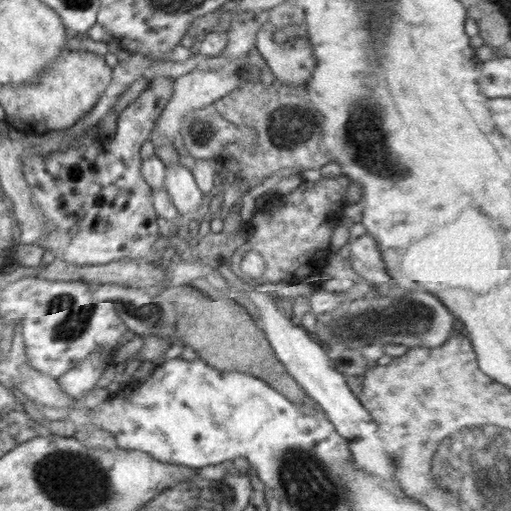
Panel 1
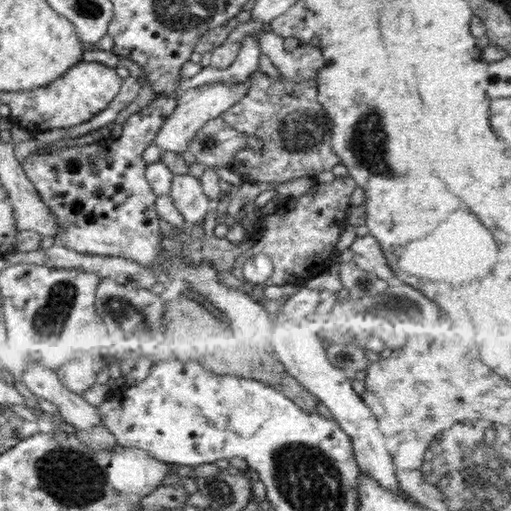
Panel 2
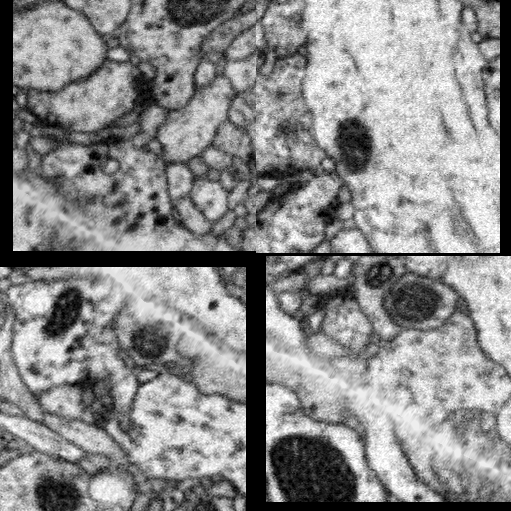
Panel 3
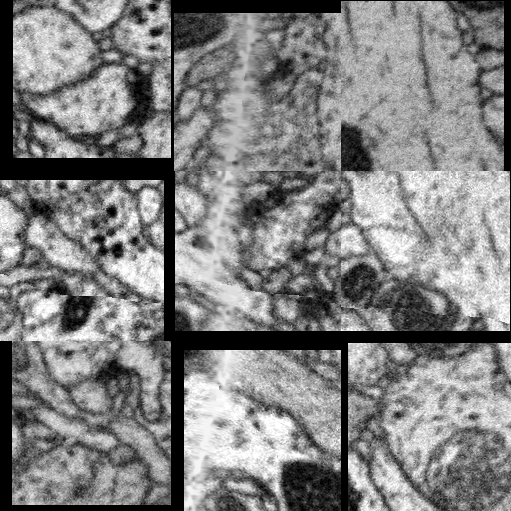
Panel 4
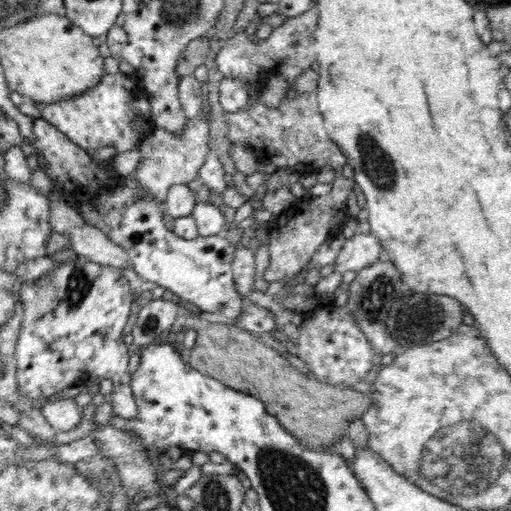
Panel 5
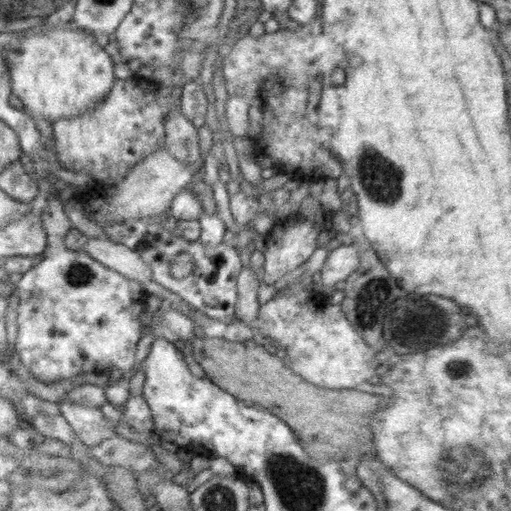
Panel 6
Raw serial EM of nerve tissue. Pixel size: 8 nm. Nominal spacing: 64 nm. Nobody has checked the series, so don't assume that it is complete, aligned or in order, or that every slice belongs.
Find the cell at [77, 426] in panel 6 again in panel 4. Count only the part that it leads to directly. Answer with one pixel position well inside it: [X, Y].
[91, 395]

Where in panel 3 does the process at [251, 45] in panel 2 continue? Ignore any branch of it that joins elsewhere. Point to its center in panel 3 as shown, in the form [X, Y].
[243, 73]

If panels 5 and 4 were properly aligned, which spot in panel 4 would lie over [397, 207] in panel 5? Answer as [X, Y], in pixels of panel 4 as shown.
[381, 194]

